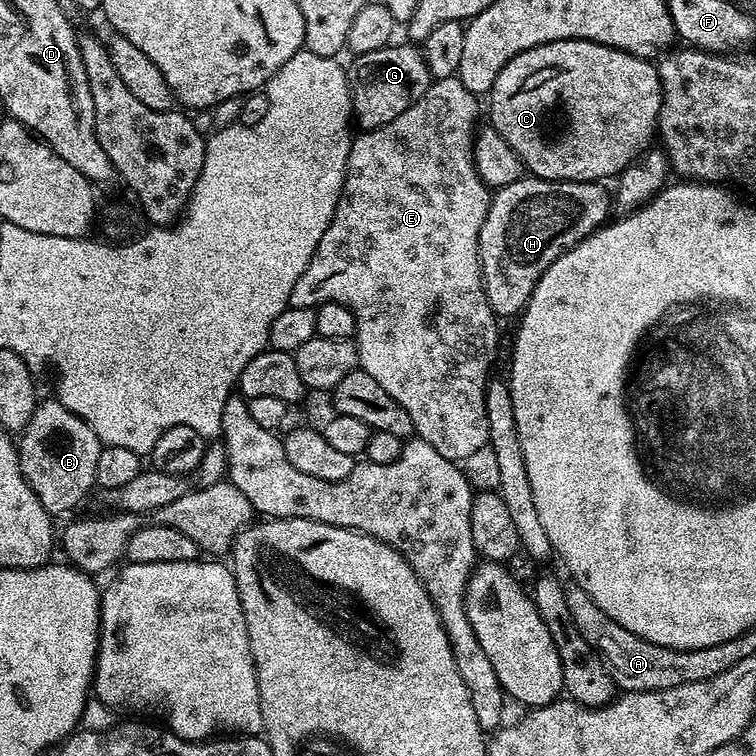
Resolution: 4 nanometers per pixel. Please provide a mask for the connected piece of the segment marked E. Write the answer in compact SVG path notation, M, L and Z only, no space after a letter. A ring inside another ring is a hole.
M451 76L445 80L438 80L428 85L426 94L422 94L422 98L418 98L418 102L414 102L406 110L402 110L402 114L398 114L398 118L394 118L394 122L386 122L377 128L369 128L361 131L360 137L351 141L348 150L348 169L344 175L344 185L342 186L342 194L338 206L334 210L334 218L330 222L330 226L326 226L326 234L322 234L322 242L318 242L318 246L314 250L314 254L310 258L310 262L306 266L306 270L302 270L302 278L298 278L298 282L294 282L294 290L290 290L289 305L294 308L316 308L333 300L342 306L349 308L354 314L354 322L356 323L356 353L360 359L359 371L370 374L370 378L374 378L374 382L378 382L378 386L382 386L382 390L386 390L386 394L390 394L390 398L394 398L394 402L398 402L398 406L402 406L402 410L406 410L406 414L410 414L410 422L412 423L412 431L419 439L430 442L430 446L434 446L434 450L438 450L438 454L442 454L442 458L453 462L463 462L469 458L480 447L487 445L488 427L486 426L486 386L490 379L488 371L492 368L492 359L496 356L496 343L499 342L500 336L496 333L496 323L498 317L493 312L490 302L486 298L486 290L484 289L484 274L480 271L480 231L482 230L482 222L488 213L488 201L490 199L490 189L482 182L482 178L478 178L478 170L474 166L474 154L472 153L472 142L476 138L478 131L478 123L476 119L482 116L482 104L478 101L477 93L466 90L466 86L462 86L462 82L456 76Z

